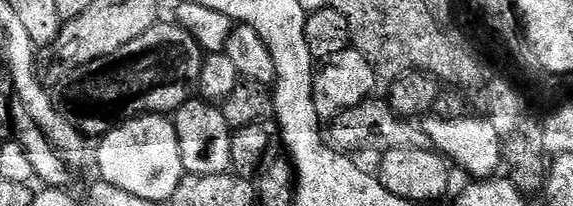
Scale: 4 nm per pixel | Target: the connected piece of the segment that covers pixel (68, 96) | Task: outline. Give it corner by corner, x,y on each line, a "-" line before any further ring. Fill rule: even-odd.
158,22
151,26
151,30
139,34
139,38
131,38
127,46
119,46
115,54
107,54
107,58
93,60
72,72
64,81
65,89
61,92
61,98
59,96
60,112
85,138
90,136
100,138
106,132
116,128
118,124
134,120
137,116
172,114
179,106
194,99
201,82
202,59
203,53
200,46
191,34
187,34
185,28
176,22
170,22
170,24

